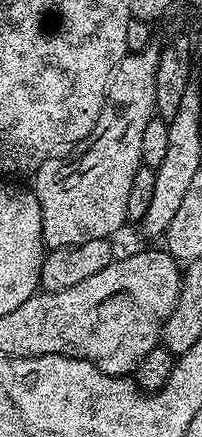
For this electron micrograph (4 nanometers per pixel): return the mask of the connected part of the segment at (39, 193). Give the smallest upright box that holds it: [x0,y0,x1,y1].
[32,44,159,251]

